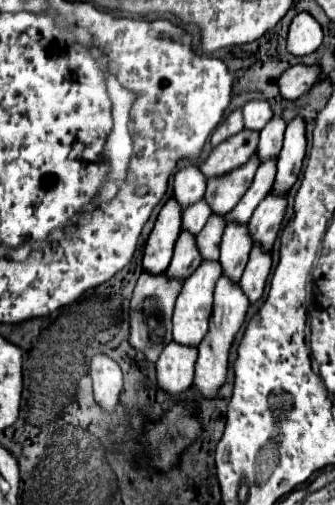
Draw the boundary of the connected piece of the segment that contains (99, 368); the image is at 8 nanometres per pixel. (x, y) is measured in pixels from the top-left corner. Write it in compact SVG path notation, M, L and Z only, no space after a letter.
M97 354L89 362L89 376L93 378L95 402L103 412L113 414L119 408L119 394L123 392L121 368L111 358Z

